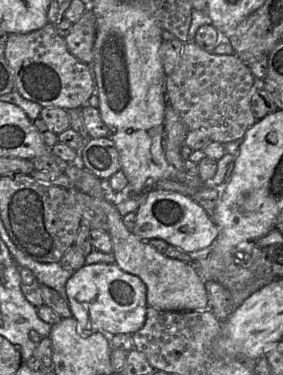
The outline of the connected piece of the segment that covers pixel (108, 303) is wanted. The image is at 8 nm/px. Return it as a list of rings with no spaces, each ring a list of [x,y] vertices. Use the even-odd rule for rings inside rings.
[[[116,263],[85,264],[75,271],[66,282],[68,305],[82,329],[113,336],[134,334],[146,320],[146,285],[136,275],[120,269]]]

